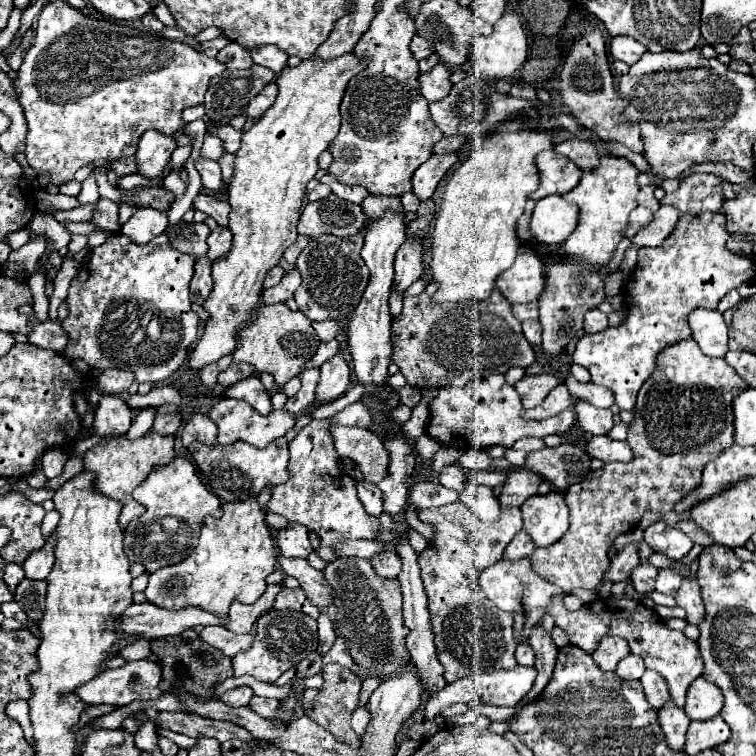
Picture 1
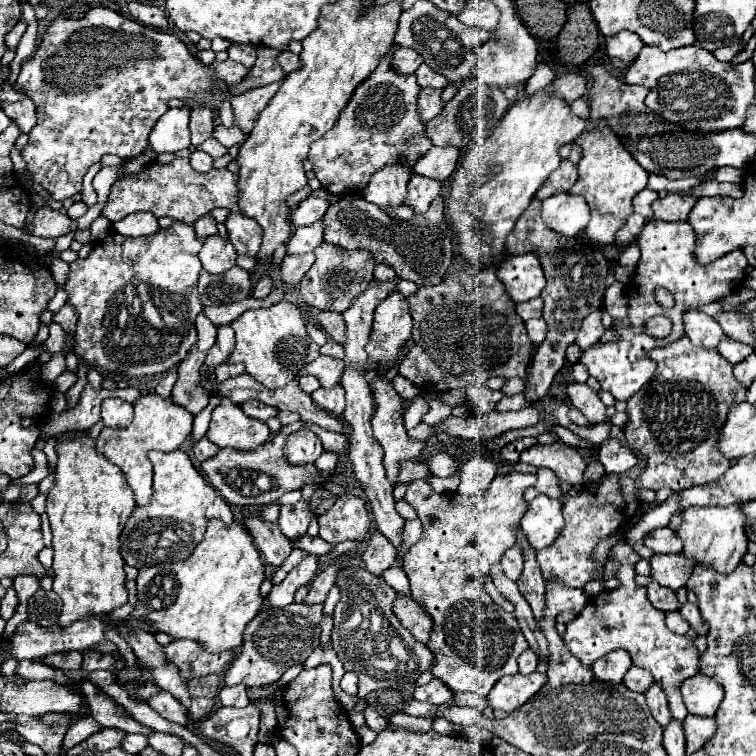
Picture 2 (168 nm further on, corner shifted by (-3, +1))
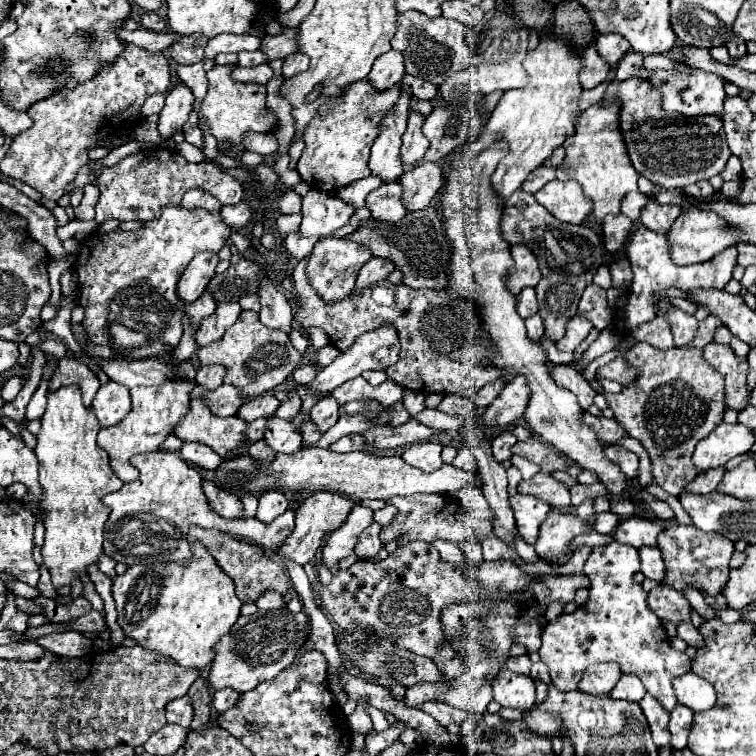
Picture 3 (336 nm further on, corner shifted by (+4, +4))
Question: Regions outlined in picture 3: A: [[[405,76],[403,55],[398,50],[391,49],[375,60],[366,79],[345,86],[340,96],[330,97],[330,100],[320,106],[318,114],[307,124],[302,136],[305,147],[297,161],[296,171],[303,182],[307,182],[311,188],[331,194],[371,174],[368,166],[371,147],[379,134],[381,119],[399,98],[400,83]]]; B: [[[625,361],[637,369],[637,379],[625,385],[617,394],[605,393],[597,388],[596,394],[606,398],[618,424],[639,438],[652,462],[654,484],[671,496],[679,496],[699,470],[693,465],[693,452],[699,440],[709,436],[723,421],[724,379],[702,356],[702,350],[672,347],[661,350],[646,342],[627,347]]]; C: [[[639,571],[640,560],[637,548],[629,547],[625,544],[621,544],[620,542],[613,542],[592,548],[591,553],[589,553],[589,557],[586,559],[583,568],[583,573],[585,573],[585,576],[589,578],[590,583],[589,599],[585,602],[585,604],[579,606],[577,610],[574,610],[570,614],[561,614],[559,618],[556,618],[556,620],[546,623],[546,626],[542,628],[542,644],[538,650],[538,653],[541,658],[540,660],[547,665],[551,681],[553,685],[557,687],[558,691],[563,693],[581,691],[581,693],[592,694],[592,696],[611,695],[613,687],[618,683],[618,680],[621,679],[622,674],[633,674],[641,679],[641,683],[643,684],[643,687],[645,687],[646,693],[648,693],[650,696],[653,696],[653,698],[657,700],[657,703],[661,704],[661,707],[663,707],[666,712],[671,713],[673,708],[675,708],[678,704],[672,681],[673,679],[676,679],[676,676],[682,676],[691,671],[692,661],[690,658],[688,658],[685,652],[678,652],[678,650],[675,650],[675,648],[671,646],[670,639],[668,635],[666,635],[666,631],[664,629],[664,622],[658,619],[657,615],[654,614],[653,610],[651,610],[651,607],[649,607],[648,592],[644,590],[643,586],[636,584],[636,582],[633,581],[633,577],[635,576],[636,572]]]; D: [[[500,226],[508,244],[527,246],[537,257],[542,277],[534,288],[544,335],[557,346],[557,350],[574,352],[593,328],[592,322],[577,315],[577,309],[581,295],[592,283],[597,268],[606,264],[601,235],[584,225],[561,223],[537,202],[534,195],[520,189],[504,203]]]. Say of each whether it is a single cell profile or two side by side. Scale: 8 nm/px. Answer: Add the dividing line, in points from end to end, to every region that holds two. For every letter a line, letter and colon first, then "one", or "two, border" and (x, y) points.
A: two, border (366, 79), (378, 91), (382, 91), (395, 84), (399, 85)
B: one
C: two, border (622, 673), (615, 662), (600, 661), (592, 663), (582, 674), (577, 685), (578, 690)
D: two, border (576, 315), (566, 324), (563, 335), (554, 343)

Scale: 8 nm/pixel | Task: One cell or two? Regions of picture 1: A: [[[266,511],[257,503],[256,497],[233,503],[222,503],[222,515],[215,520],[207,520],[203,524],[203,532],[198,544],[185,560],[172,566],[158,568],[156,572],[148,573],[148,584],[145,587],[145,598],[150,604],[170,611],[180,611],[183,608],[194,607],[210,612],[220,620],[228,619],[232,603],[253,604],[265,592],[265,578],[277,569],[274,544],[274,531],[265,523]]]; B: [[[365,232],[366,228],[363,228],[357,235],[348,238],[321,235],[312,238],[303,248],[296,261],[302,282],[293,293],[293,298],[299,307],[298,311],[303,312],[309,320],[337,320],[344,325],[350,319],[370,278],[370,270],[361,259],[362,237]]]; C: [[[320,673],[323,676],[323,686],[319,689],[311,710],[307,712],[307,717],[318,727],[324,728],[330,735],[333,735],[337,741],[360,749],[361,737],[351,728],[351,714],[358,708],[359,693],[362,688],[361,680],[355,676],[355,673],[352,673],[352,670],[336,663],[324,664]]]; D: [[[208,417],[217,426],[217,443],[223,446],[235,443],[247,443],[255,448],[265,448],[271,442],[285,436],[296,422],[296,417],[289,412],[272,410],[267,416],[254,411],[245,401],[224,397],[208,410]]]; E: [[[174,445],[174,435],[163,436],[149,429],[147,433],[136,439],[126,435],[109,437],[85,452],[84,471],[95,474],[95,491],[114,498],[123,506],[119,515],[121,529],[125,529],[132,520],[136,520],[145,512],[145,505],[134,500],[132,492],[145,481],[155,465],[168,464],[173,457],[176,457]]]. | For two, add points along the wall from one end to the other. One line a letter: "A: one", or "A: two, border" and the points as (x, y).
A: one
B: one
C: one
D: one
E: one

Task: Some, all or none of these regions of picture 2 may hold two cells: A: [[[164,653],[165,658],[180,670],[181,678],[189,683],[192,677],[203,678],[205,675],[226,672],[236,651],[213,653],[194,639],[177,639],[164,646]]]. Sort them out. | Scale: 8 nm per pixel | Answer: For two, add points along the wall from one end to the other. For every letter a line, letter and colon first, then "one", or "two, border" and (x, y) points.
A: one

